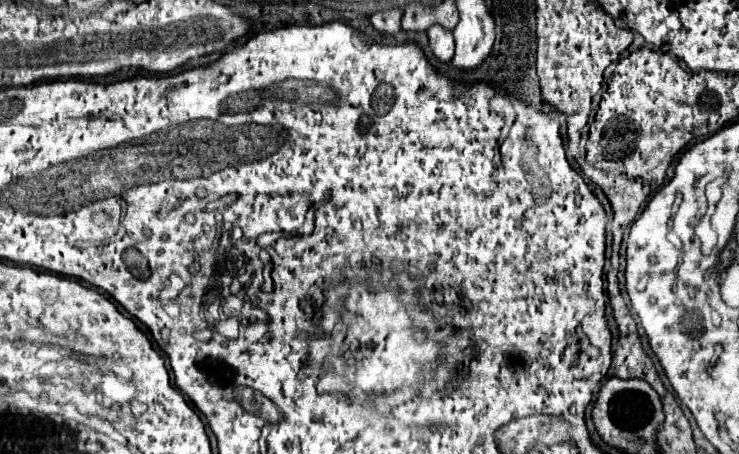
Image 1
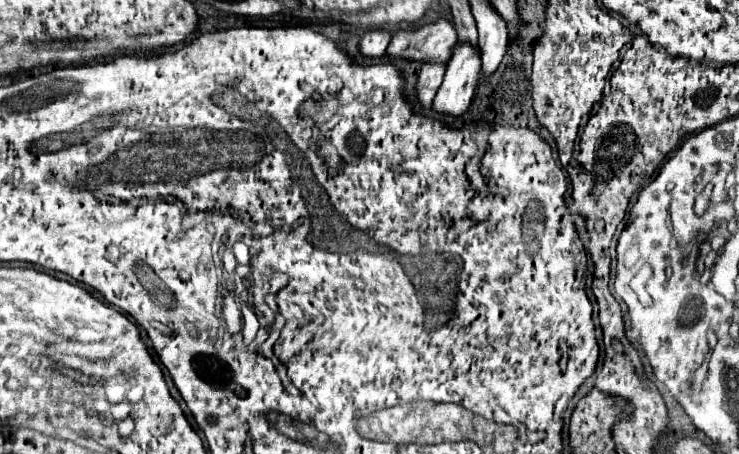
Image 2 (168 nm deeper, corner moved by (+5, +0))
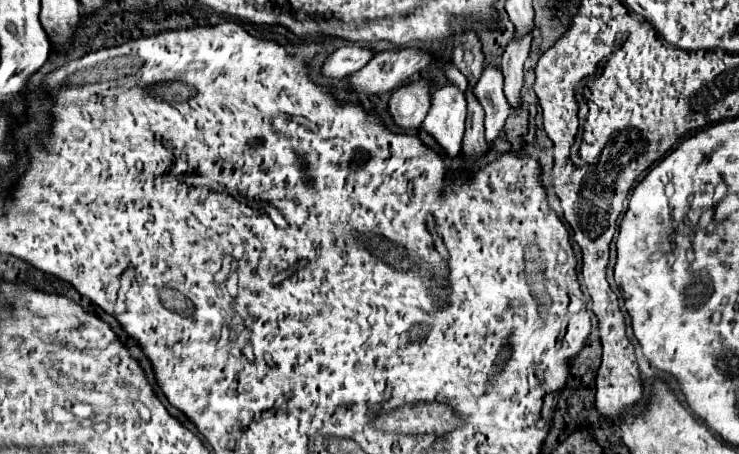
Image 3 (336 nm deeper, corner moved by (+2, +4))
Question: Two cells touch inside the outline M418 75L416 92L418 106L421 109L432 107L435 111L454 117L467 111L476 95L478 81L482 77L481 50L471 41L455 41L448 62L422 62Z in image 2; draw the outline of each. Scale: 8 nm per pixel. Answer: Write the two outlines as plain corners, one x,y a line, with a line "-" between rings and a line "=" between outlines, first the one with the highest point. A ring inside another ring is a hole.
455,41
432,108
454,117
467,111
482,77
481,50
471,41
=
422,62
421,72
418,75
416,92
418,93
418,106
421,109
432,107
433,99
439,91
444,74
446,63

